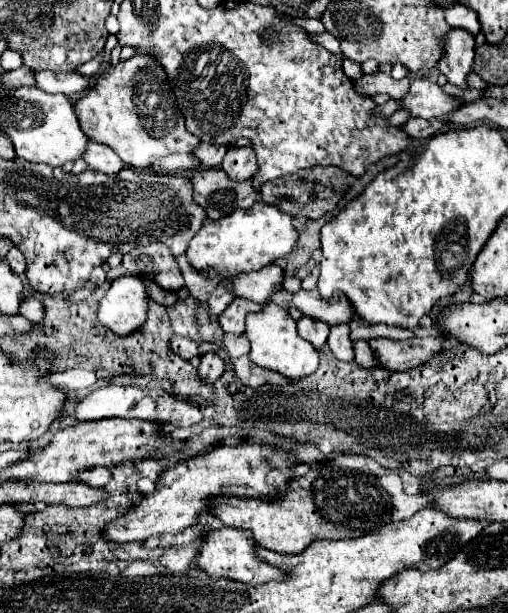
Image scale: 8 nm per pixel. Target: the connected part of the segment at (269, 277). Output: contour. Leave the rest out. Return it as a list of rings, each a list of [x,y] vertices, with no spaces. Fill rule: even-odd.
[[[271,264],[251,274],[239,274],[237,278],[233,278],[231,290],[239,298],[249,298],[257,304],[269,304],[271,296],[277,290],[283,290],[281,286],[283,278],[285,278],[285,272],[279,266]]]

